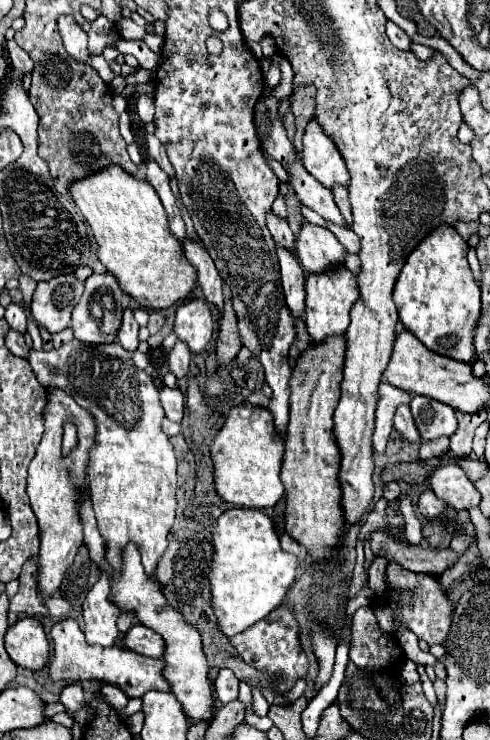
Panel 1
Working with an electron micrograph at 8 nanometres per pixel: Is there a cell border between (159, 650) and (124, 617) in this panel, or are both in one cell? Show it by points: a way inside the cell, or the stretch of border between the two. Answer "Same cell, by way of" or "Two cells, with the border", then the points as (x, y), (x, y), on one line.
Two cells, with the border (122, 641), (125, 637), (125, 634), (129, 632), (129, 630), (132, 627), (134, 627), (134, 625), (138, 621)

